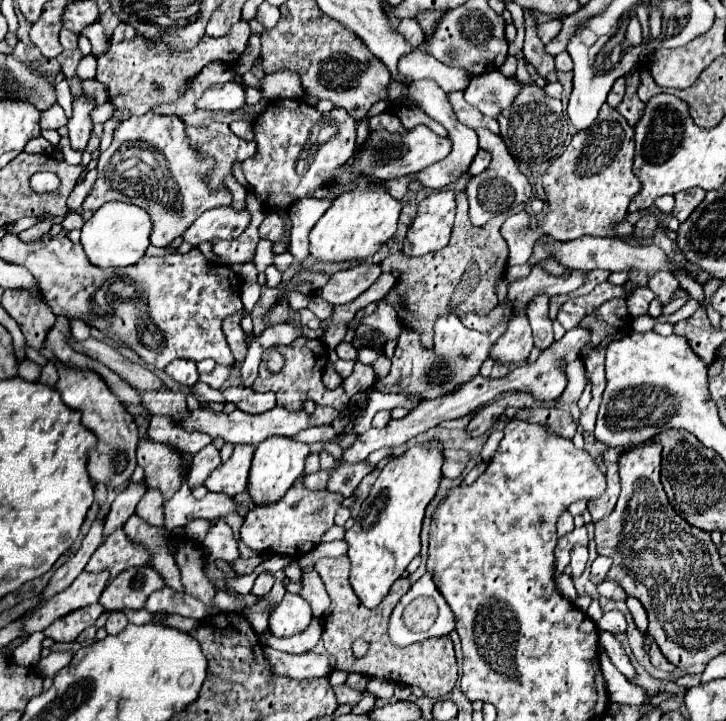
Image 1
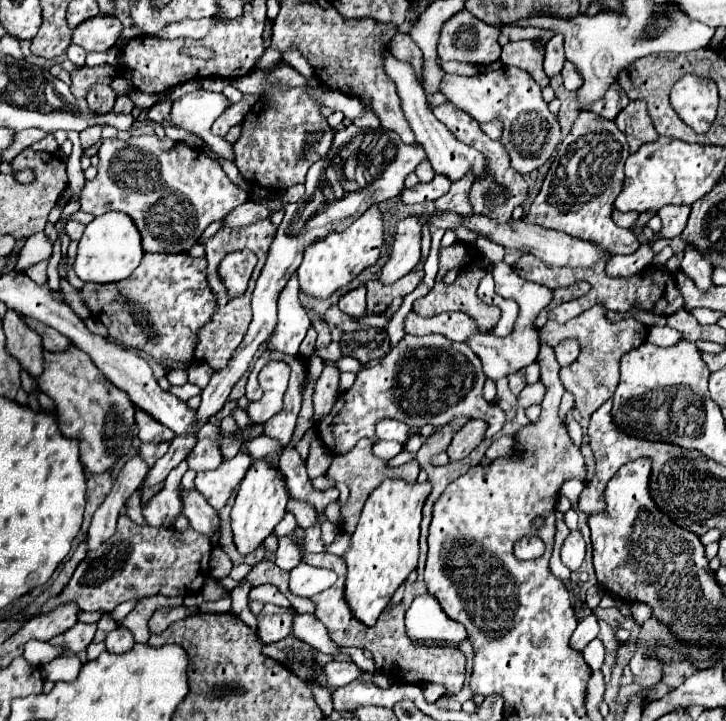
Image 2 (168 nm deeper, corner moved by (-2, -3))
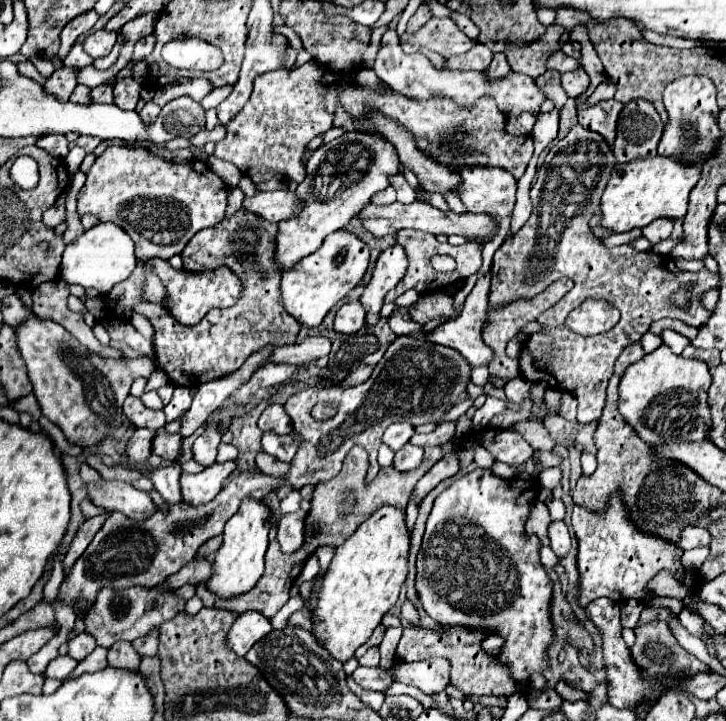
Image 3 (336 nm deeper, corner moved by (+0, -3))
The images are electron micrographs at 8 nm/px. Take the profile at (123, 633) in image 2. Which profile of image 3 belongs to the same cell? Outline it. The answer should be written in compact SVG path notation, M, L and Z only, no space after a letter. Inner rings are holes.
M117 643L117 647L109 649L109 667L139 671L139 663L141 659L129 643Z

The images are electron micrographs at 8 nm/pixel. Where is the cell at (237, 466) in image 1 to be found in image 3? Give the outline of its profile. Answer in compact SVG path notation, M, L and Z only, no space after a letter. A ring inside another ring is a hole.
M233 461L227 463L215 463L209 465L205 471L197 475L181 475L179 487L181 487L181 499L189 505L201 505L211 501L223 487L223 481L231 475L235 469Z

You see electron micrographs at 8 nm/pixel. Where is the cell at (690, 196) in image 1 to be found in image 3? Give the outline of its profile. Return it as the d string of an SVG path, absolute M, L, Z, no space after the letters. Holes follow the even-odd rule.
M657 219L657 223L649 223L649 227L641 229L641 235L651 243L657 245L659 241L667 239L671 235L673 229L673 221L671 219Z

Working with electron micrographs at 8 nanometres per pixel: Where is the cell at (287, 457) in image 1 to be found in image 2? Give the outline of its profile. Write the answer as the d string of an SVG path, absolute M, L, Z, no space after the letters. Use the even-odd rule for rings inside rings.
M257 459L251 469L247 471L247 475L241 481L233 511L231 511L231 527L233 527L233 539L237 549L245 555L249 551L253 551L259 543L263 543L273 527L283 519L285 509L287 509L287 501L289 501L289 493L287 493L287 485L285 485L285 475L279 469L279 465L267 461L267 459Z

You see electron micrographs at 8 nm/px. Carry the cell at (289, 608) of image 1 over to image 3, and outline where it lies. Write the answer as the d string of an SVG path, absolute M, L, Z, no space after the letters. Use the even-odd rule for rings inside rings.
M249 611L249 613L237 617L237 621L231 625L231 629L225 637L225 643L237 657L243 657L271 629L273 627L265 619L265 615L261 615L257 611Z

